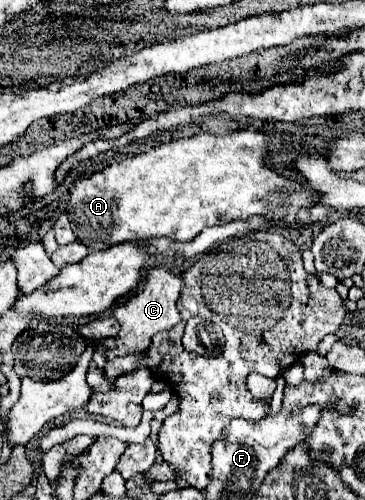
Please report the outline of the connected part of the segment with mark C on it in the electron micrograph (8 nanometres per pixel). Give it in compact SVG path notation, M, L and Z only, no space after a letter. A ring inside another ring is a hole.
M152 268L148 272L146 286L142 288L142 292L138 292L134 298L124 302L122 306L114 308L112 314L120 322L120 332L116 336L116 348L106 350L106 358L114 360L118 356L146 352L154 334L172 330L180 322L180 312L176 308L176 300L180 298L182 286L184 286L184 282L178 272L172 272L166 268Z

